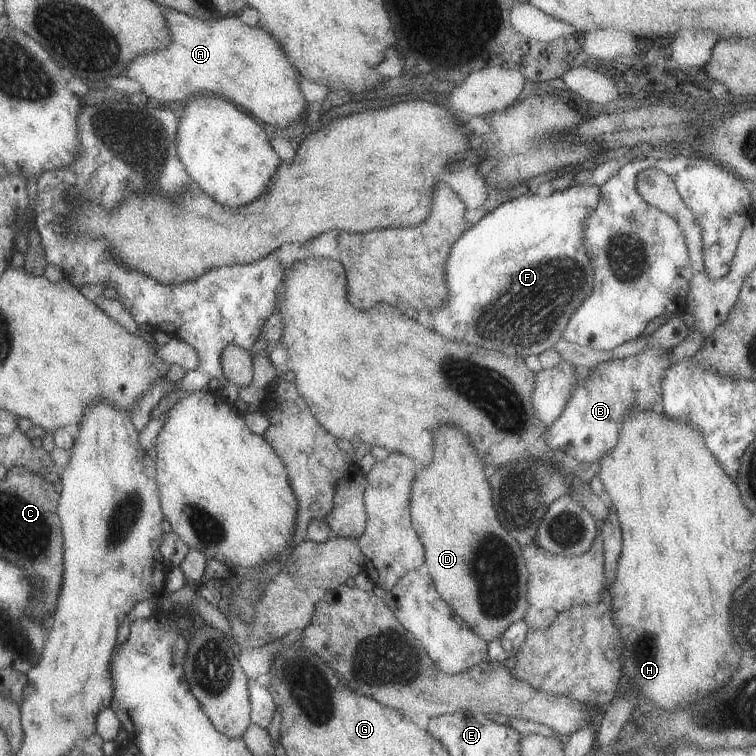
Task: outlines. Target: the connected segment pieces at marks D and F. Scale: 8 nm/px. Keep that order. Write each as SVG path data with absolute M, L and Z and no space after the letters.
M439 424L433 432L433 460L427 466L418 466L415 473L415 478L411 482L411 492L409 492L409 510L410 520L413 530L417 533L424 550L424 567L423 570L431 578L435 590L439 596L453 609L453 612L465 621L465 624L477 635L480 636L486 643L490 640L501 636L502 632L507 630L507 627L514 622L521 620L527 610L526 590L528 572L523 560L523 555L519 544L515 542L515 538L511 534L507 534L507 530L499 524L499 520L495 518L495 510L491 498L491 490L489 490L488 478L485 478L485 470L483 469L481 458L475 454L473 446L469 444L469 440L465 438L465 434L451 426L451 424Z
M590 181L565 190L553 191L548 197L534 192L515 197L489 211L471 225L453 243L445 260L447 300L431 312L431 330L443 338L475 344L507 356L525 358L549 350L561 339L567 320L579 304L593 292L593 272L583 248L583 220L597 208L599 187Z

